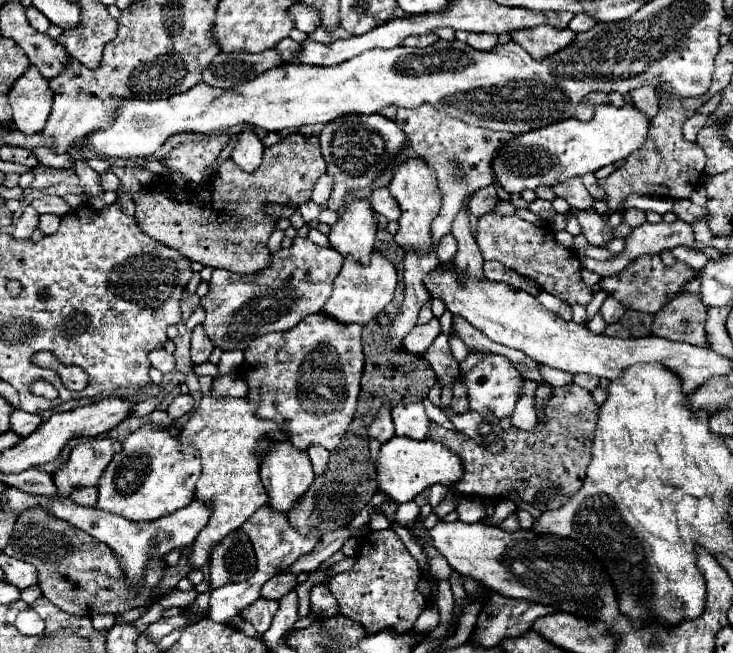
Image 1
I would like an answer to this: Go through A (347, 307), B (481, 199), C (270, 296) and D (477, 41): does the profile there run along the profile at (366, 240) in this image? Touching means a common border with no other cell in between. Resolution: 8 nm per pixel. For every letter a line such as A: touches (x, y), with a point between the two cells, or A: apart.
A: touches (358, 261)
B: apart
C: touches (337, 250)
D: apart

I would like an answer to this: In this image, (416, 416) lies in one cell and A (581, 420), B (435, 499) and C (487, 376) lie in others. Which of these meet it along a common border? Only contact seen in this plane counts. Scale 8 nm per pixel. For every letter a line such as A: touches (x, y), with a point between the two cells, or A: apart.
A: touches (430, 429)
B: apart
C: apart

